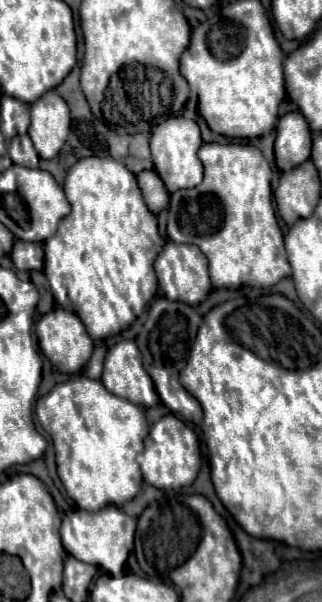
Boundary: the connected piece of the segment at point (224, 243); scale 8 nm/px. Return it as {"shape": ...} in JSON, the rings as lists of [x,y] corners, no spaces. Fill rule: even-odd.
{"shape":[[[203,144],[199,158],[205,166],[203,182],[193,190],[171,194],[167,234],[179,244],[197,244],[209,258],[209,276],[214,288],[267,288],[281,282],[291,273],[287,252],[283,248],[283,234],[277,224],[271,189],[272,168],[263,152],[251,144]]]}

